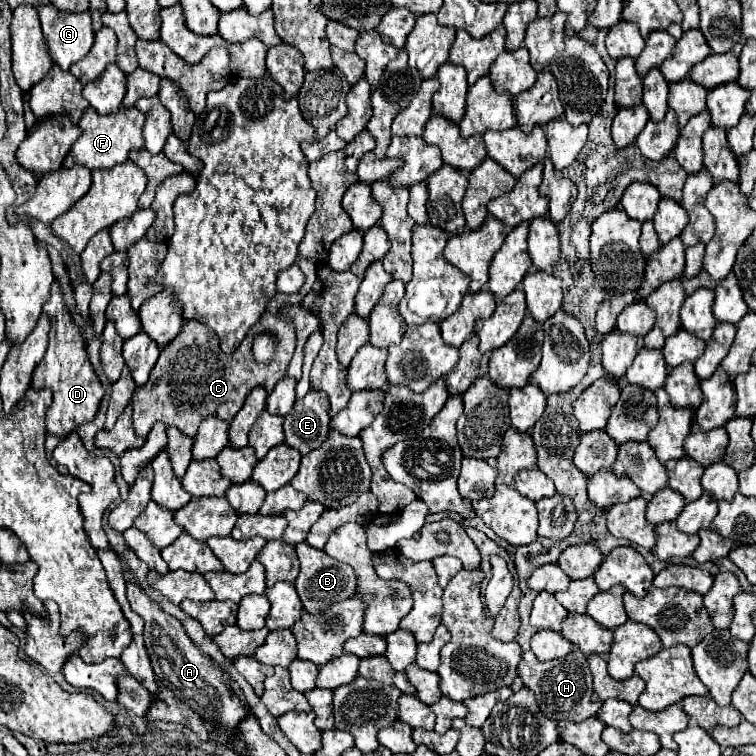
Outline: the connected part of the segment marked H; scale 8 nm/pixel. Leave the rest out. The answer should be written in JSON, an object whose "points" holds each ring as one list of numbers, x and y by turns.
{"points":[[531,650,523,652,523,660,519,662,517,672,523,684,535,694,539,708,547,718,553,718,557,722,559,720,581,722,587,720,589,716,595,716,597,710,601,708,601,702,591,702,591,692,593,692,591,670,587,658,579,650,573,650,565,658,549,660,549,662,539,662]]}

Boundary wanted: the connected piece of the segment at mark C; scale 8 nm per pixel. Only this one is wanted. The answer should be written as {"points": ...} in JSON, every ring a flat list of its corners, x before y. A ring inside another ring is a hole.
{"points":[[301,258,299,268,303,270,303,274,307,278,305,284,301,286,301,290,295,292,295,294,279,294,277,292,269,300,265,314,249,330,249,334,243,338,241,346,233,354,223,354,215,334,209,328,205,328,201,322,185,322,179,336,175,340,171,340,161,350,159,360,151,370,149,382,145,386,137,388,133,398,131,398,135,434,145,438,155,422,163,422,165,426,175,426,185,436,193,438,197,434,199,424,209,416,219,416,227,424,231,424,235,414,243,406,245,396,255,386,263,386,267,392,271,392,275,388,275,384,285,376,287,364,289,364,293,350,295,350,295,328,293,328,291,322,279,318,277,310,283,304,301,304,303,296,311,290,313,282,317,278,315,276,317,262],[257,330,271,330,279,338,281,352,279,352,279,346,277,346,277,354,273,356,273,360,269,364,257,364,251,358,251,340,257,334]]}

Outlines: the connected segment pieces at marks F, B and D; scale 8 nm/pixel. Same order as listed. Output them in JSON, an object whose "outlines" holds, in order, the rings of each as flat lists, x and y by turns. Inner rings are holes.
{"outlines":[[[87,108,81,122,79,122,81,136,69,150,69,154,63,162,63,168,71,168,71,166,79,164,89,170,95,170,95,168,111,168,115,164,127,162,131,150,145,148,143,122,145,122,143,112,139,112,137,108,119,110,117,114,109,114,109,116,101,116,93,108]],[[307,542,297,544,297,556,301,562,301,572,295,580,297,594,309,614,321,614,329,610,329,606,351,598,357,592,357,574,353,574,353,568,349,564,343,564,331,556,327,556,323,550,311,548]],[[53,282,53,286,51,286,51,296,43,306,43,314,49,316,49,320,51,320,49,348,33,372,31,388,33,390,49,388,53,392,53,404,47,410,47,432,57,438,65,438,71,432,75,432,77,426,89,422,89,418,93,418,93,414,97,414,99,402,101,402,105,390,89,364,89,358,85,354,85,342,81,338,79,328,73,324,71,316,65,310,65,304,61,298,61,288,57,282]]]}

